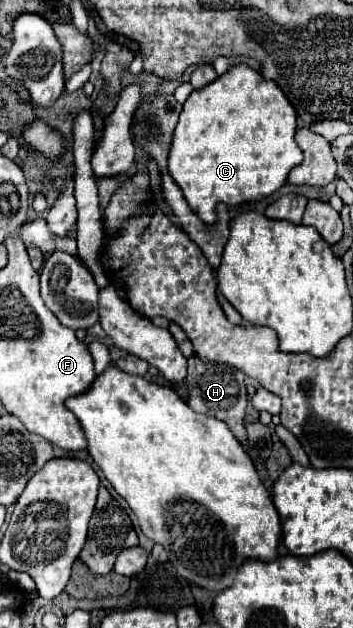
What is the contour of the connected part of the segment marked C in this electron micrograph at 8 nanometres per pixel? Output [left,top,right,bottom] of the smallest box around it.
[168,64,302,226]

